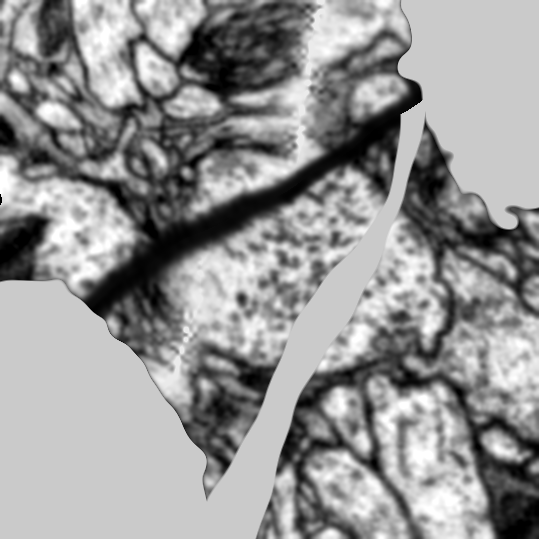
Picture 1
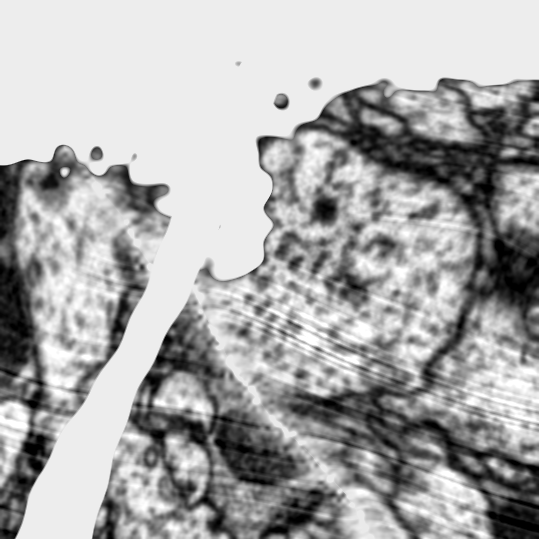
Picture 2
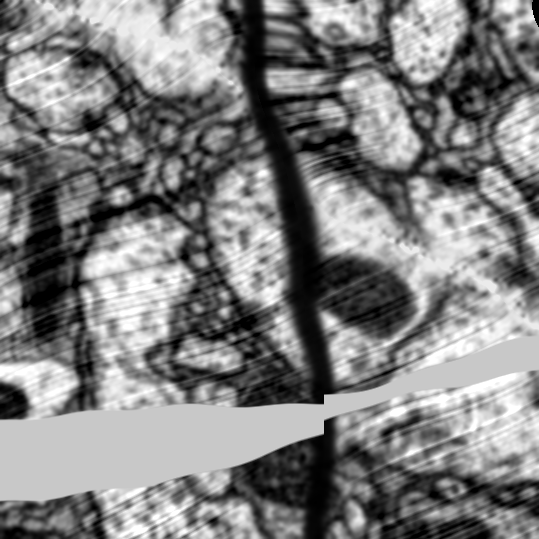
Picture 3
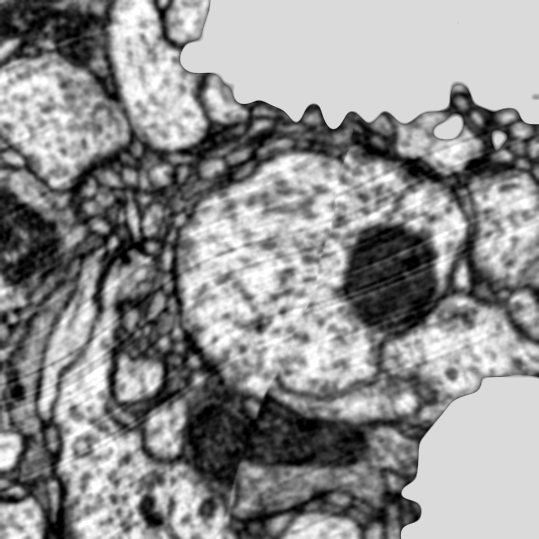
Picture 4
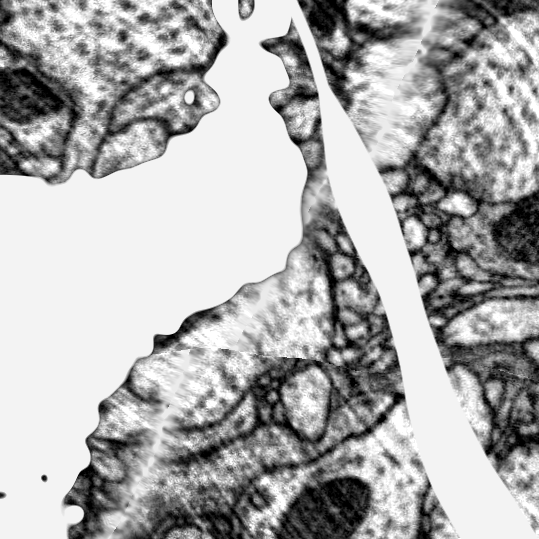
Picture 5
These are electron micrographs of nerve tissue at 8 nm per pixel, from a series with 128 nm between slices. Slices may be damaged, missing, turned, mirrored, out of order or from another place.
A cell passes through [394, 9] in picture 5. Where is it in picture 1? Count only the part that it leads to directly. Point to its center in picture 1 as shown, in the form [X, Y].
[167, 17]

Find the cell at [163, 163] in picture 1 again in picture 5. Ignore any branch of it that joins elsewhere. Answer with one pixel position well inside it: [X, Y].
[412, 233]

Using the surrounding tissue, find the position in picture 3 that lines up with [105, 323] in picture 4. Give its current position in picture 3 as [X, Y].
[140, 275]

